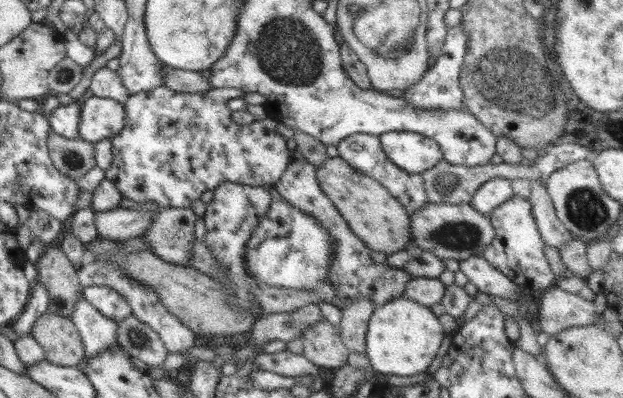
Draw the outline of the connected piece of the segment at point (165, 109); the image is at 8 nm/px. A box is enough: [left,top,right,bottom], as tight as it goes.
[104,86,295,209]

